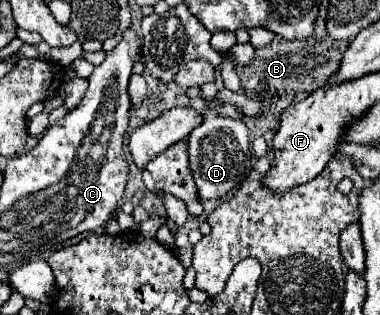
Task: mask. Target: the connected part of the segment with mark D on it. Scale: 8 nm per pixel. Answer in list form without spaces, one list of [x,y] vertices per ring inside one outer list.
[[[208,111],[204,115],[202,125],[198,125],[190,133],[188,153],[190,153],[190,169],[196,175],[200,199],[220,199],[228,195],[232,189],[240,187],[240,183],[252,171],[252,151],[246,125],[238,119],[220,117],[214,111]]]

